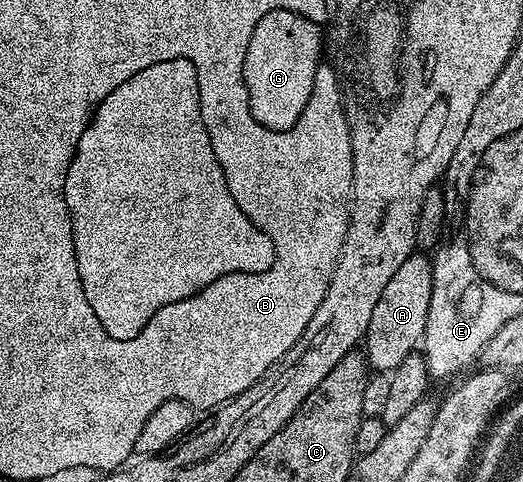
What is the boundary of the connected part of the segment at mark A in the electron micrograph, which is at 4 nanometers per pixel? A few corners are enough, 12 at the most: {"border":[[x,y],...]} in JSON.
{"border":[[413,252],[373,308],[367,365],[390,372],[420,349],[432,259]]}

